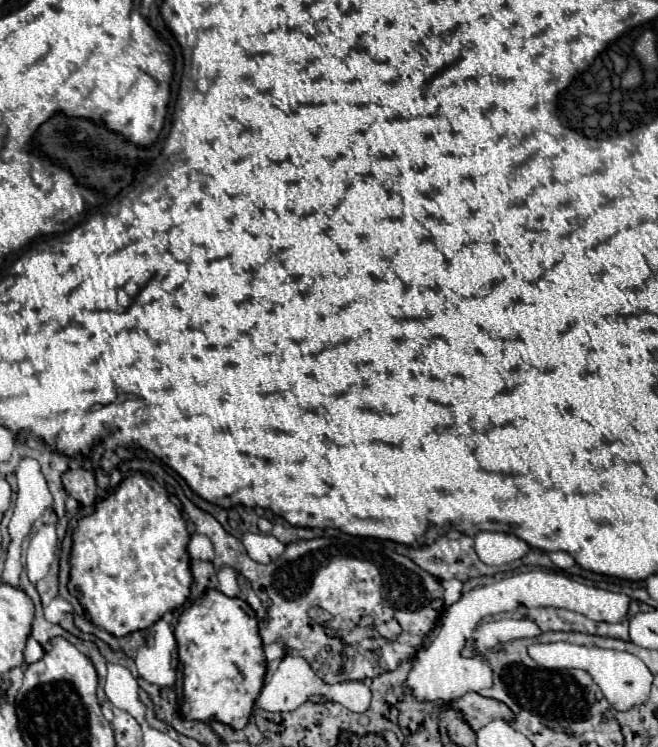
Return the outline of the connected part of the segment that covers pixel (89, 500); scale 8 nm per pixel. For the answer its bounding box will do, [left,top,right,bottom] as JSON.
[63,468,97,506]

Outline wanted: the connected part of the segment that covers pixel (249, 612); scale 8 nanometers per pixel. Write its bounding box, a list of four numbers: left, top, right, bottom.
[175,590,267,730]

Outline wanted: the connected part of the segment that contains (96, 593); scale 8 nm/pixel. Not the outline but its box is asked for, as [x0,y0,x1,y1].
[69,472,193,636]

